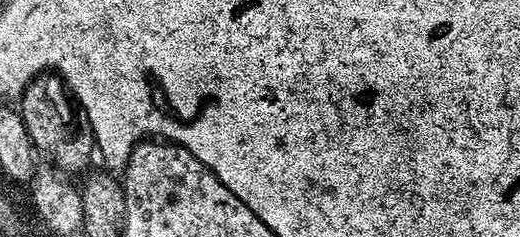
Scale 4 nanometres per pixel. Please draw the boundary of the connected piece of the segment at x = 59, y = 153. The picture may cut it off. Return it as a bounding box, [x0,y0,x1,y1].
[19,72,91,176]

